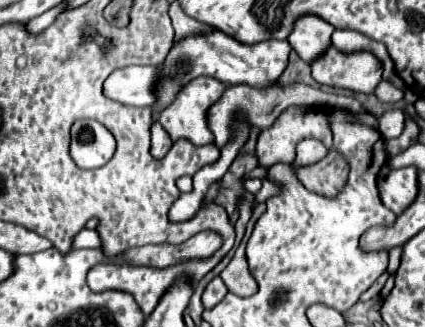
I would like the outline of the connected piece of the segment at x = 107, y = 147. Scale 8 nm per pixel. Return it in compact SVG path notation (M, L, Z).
M79 120L73 124L69 154L79 168L101 168L111 160L113 152L115 138L103 124L97 124L95 120Z

